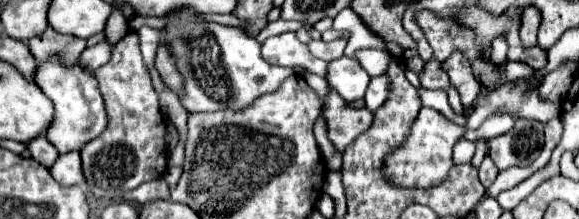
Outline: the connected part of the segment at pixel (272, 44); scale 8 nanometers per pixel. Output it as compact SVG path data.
M281 33L281 35L269 37L261 45L261 53L263 53L263 59L267 59L267 63L271 65L281 65L281 67L301 65L307 71L321 75L327 81L327 63L313 57L309 53L309 47L301 43L295 33Z

